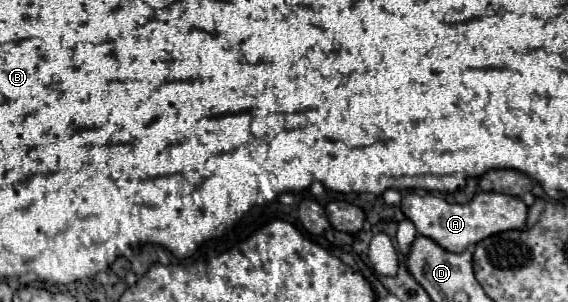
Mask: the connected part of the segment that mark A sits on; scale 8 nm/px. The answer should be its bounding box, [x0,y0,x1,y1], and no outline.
[401,192,529,252]

